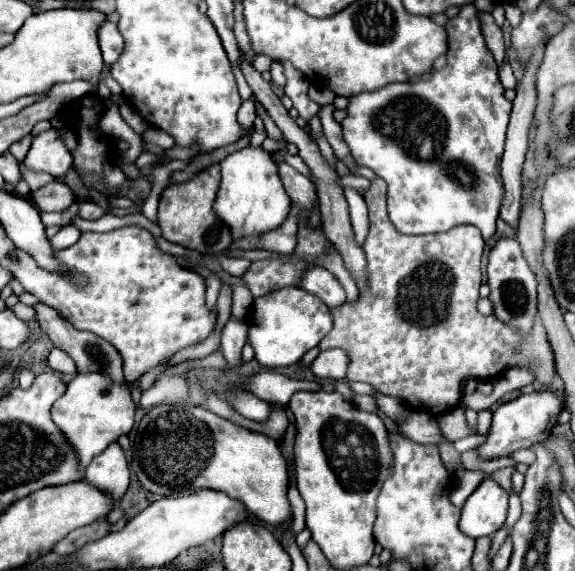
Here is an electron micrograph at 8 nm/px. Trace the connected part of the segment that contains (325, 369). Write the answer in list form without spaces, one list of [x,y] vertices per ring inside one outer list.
[[[342,349],[322,351],[312,361],[310,369],[320,379],[344,379],[348,371],[348,355]]]

